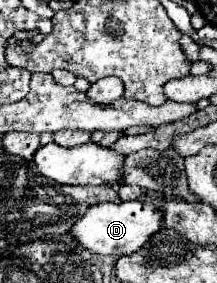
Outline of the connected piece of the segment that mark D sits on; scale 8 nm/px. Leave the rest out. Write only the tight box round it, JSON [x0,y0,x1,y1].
[70,201,164,257]

